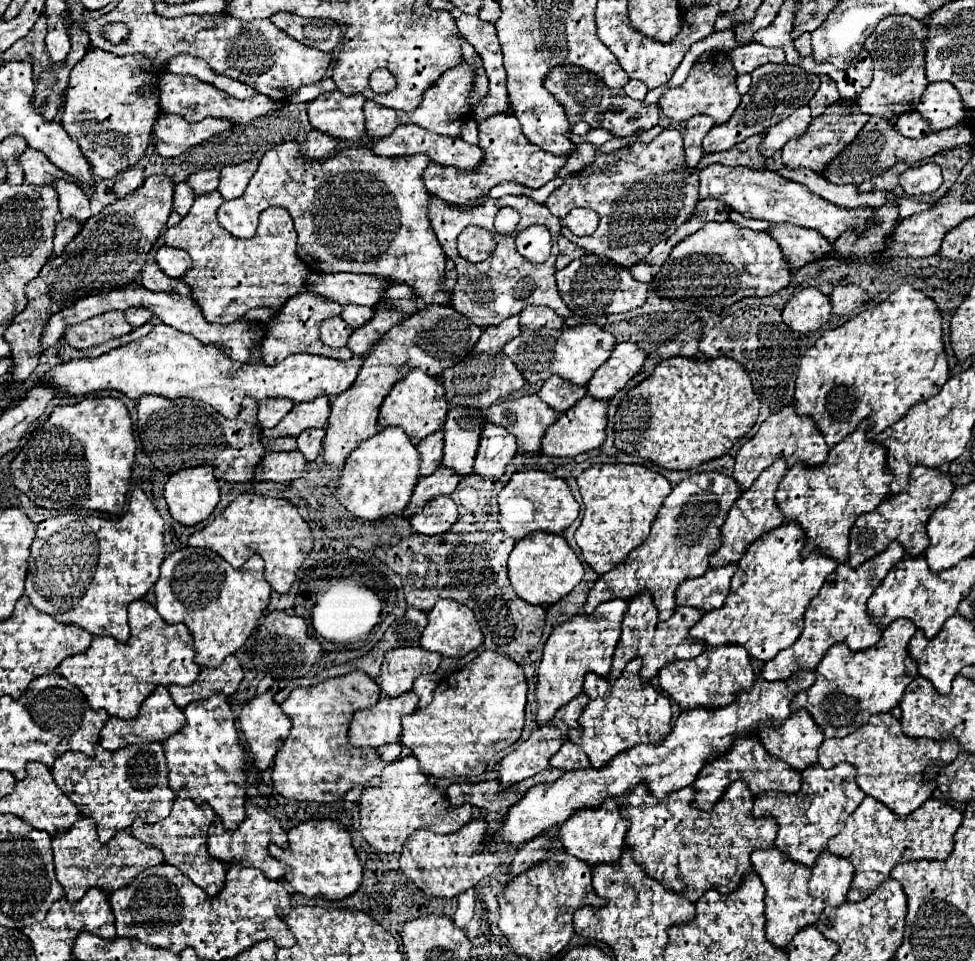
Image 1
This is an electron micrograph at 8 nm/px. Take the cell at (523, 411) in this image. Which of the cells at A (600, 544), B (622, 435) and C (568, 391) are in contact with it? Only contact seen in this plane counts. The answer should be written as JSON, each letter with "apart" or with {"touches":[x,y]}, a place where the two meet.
{"A":"apart","B":"apart","C":{"touches":[547,403]}}

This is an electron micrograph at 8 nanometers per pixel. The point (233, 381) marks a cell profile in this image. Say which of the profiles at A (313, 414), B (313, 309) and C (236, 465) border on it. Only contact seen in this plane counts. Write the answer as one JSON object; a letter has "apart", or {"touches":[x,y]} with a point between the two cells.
{"A":{"touches":[313,399]},"B":{"touches":[308,353]},"C":{"touches":[203,402]}}

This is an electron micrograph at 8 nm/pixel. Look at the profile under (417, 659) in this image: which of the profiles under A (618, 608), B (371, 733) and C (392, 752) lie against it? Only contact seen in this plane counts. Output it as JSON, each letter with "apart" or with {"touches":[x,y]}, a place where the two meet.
{"A":"apart","B":{"touches":[395,696]},"C":"apart"}

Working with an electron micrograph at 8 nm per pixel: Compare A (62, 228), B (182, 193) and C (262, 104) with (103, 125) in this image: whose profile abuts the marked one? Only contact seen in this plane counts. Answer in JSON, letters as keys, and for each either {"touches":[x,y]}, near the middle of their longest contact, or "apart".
{"A":"apart","B":"apart","C":{"touches":[159,89]}}

